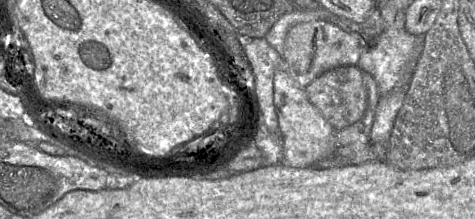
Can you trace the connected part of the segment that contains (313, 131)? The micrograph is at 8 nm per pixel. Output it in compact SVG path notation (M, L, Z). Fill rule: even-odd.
M283 67L278 68L273 80L274 106L283 138L283 165L307 168L327 159L336 151L334 128L309 101L305 88L300 87Z

